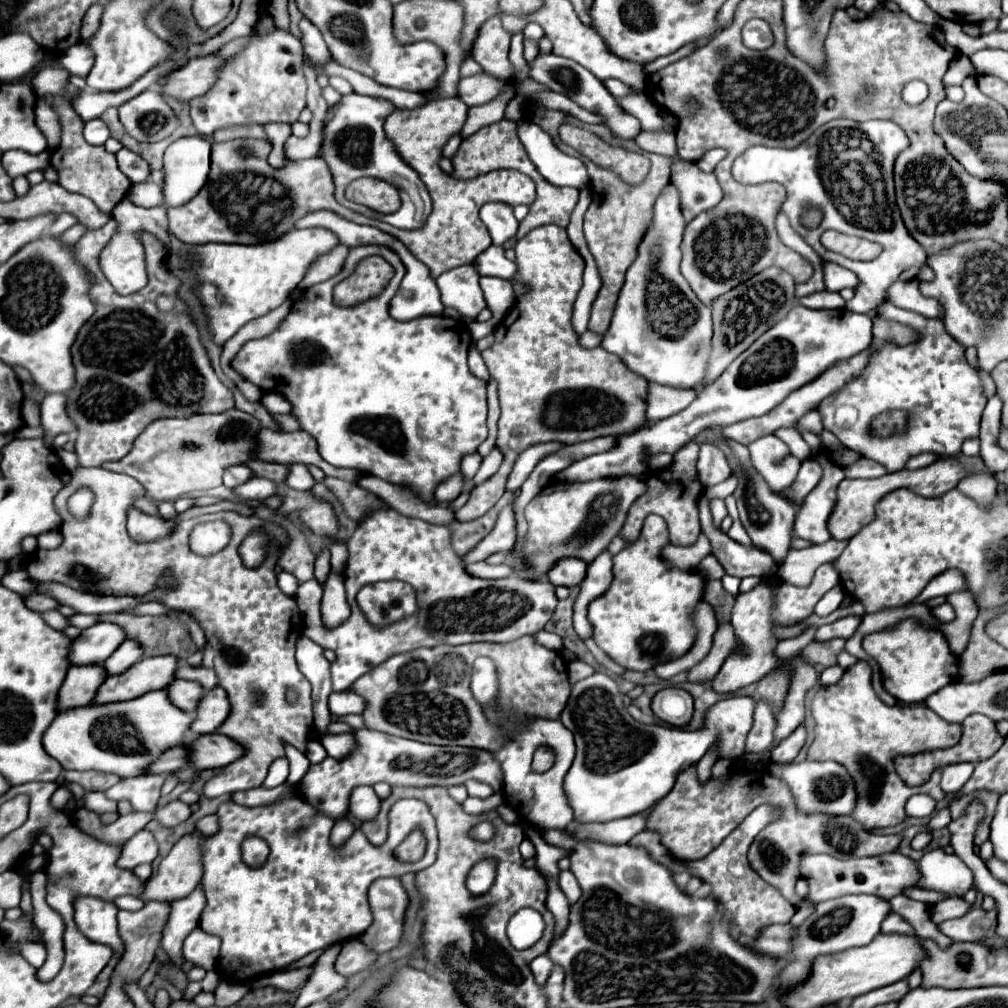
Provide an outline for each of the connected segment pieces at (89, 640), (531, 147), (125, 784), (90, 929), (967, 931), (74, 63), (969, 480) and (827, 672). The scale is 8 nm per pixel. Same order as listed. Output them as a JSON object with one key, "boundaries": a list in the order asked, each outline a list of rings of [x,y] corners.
{"boundaries":[[[[95,623],[71,641],[67,655],[71,665],[101,665],[125,641],[123,629],[113,623]]],[[[519,121],[519,139],[531,159],[531,163],[537,167],[537,171],[557,187],[575,187],[581,190],[587,185],[587,169],[585,165],[571,155],[561,153],[551,137],[539,129],[539,125],[531,121]]],[[[139,775],[133,779],[121,779],[117,785],[105,791],[108,799],[131,801],[135,811],[151,813],[161,797],[165,775]]],[[[79,897],[75,901],[75,923],[91,941],[107,943],[113,951],[123,951],[125,945],[117,935],[117,911],[113,903],[95,897]]],[[[971,909],[967,915],[943,921],[939,929],[951,937],[953,941],[981,941],[995,935],[997,927],[997,911],[985,909]]],[[[81,43],[69,47],[59,61],[61,61],[61,65],[63,65],[71,75],[84,78],[85,75],[89,74],[91,67],[93,67],[91,51],[89,51],[85,45],[81,45]]],[[[969,475],[963,477],[963,481],[955,489],[959,489],[963,495],[974,499],[987,509],[995,497],[997,484],[991,475]]],[[[831,665],[831,667],[823,669],[823,673],[821,673],[821,683],[823,683],[823,685],[831,685],[831,683],[839,681],[843,673],[845,673],[845,671],[843,671],[839,665]]]]}

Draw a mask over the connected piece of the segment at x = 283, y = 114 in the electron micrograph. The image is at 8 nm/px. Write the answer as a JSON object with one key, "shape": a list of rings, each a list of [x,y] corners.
{"shape":[[[273,27],[273,31],[261,35],[257,31],[251,33],[249,43],[237,51],[235,55],[227,57],[225,63],[217,71],[215,85],[201,97],[195,97],[189,101],[191,105],[191,119],[199,135],[213,135],[215,129],[227,127],[227,125],[239,125],[239,123],[257,123],[265,125],[271,121],[281,123],[293,123],[297,121],[299,113],[305,107],[305,77],[303,77],[303,45],[301,41],[291,35],[285,29]]]}

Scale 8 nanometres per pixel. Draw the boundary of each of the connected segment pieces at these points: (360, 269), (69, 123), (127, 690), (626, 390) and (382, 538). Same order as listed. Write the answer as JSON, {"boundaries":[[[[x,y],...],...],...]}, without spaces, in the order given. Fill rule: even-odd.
{"boundaries":[[[[365,257],[357,263],[355,271],[335,287],[335,303],[347,307],[371,299],[387,287],[391,277],[393,269],[383,257]]],[[[67,85],[65,93],[67,95],[43,97],[51,105],[51,109],[57,113],[59,123],[61,123],[61,143],[51,153],[51,167],[57,171],[57,175],[59,175],[57,183],[61,187],[65,187],[67,191],[81,193],[81,195],[89,197],[99,207],[101,213],[111,217],[113,207],[125,197],[125,193],[129,191],[129,187],[133,183],[129,181],[129,177],[125,173],[121,173],[113,153],[109,153],[105,147],[89,145],[83,139],[83,121],[81,121],[79,113],[75,113],[75,107],[73,107],[73,97],[77,97],[81,93],[81,89],[77,89],[75,85]]],[[[171,655],[141,659],[135,665],[131,665],[125,673],[107,677],[103,685],[97,689],[91,705],[131,701],[141,693],[163,689],[173,679],[175,669],[177,659]]],[[[543,225],[521,237],[515,245],[515,265],[517,279],[527,287],[527,291],[517,299],[513,307],[513,317],[507,317],[495,329],[495,343],[483,351],[483,361],[499,383],[499,435],[497,449],[503,453],[503,463],[499,471],[487,481],[475,485],[469,491],[469,501],[455,513],[459,521],[473,521],[487,513],[497,499],[505,491],[505,481],[517,461],[519,453],[531,445],[561,441],[561,443],[579,443],[589,441],[593,437],[607,437],[611,433],[627,433],[645,423],[645,395],[647,395],[647,379],[639,377],[617,355],[607,353],[603,347],[585,349],[579,343],[579,333],[575,333],[571,325],[573,303],[577,299],[579,289],[583,287],[583,269],[585,261],[573,249],[565,229],[555,225]]],[[[393,509],[373,511],[367,515],[355,529],[353,537],[347,541],[347,549],[349,561],[344,574],[351,617],[343,625],[331,631],[321,627],[320,602],[323,590],[316,579],[301,583],[295,593],[299,611],[304,617],[303,634],[317,645],[333,649],[337,655],[337,659],[331,663],[333,691],[349,689],[361,675],[369,673],[379,663],[417,647],[461,645],[475,641],[507,643],[523,635],[535,635],[545,627],[557,607],[555,587],[547,579],[525,581],[515,575],[505,579],[471,577],[463,569],[459,555],[455,555],[451,549],[447,527],[403,517]],[[391,579],[405,581],[415,589],[417,611],[413,617],[409,615],[401,621],[375,627],[363,615],[355,595],[363,585]]]]}

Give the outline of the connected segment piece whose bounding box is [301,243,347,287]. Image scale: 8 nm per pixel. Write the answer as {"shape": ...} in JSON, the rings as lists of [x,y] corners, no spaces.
{"shape":[[[335,245],[327,255],[319,257],[319,261],[313,261],[313,267],[307,269],[305,277],[303,277],[303,287],[311,287],[311,285],[317,285],[319,281],[327,281],[331,275],[335,275],[343,261],[347,257],[347,245]]]}

